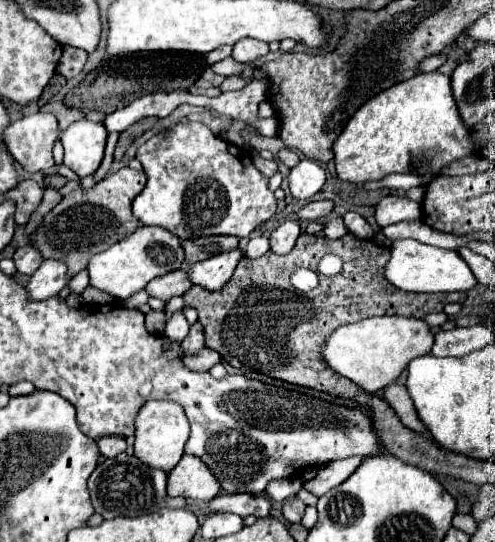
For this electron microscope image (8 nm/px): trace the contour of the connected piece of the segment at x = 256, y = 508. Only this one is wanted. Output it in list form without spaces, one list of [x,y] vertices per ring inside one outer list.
[[[223,494],[223,496],[215,496],[213,500],[207,502],[205,506],[205,512],[211,514],[211,512],[233,512],[237,516],[257,516],[257,518],[263,518],[263,516],[269,516],[271,512],[271,502],[265,494]]]

